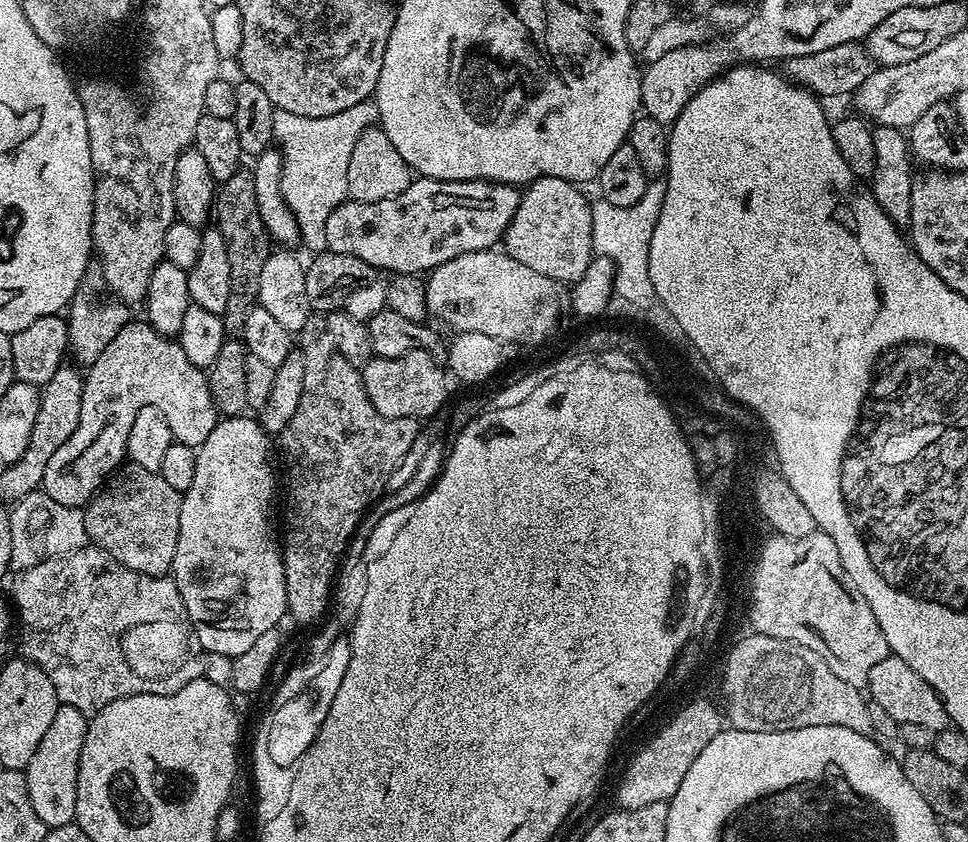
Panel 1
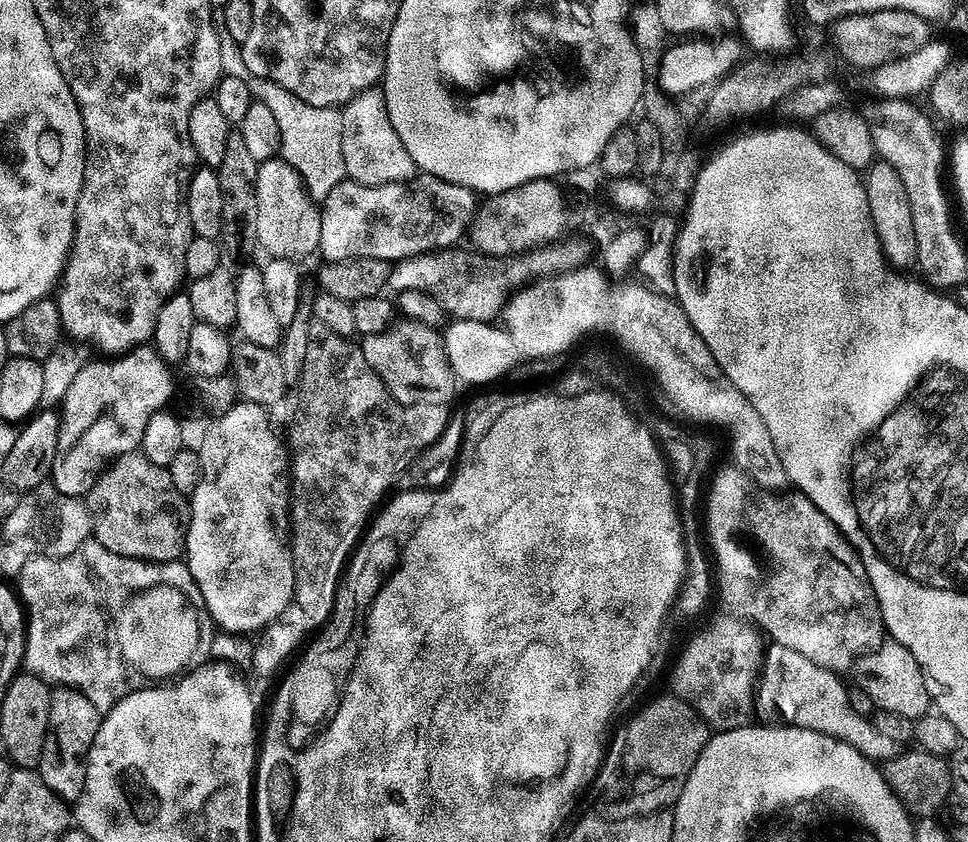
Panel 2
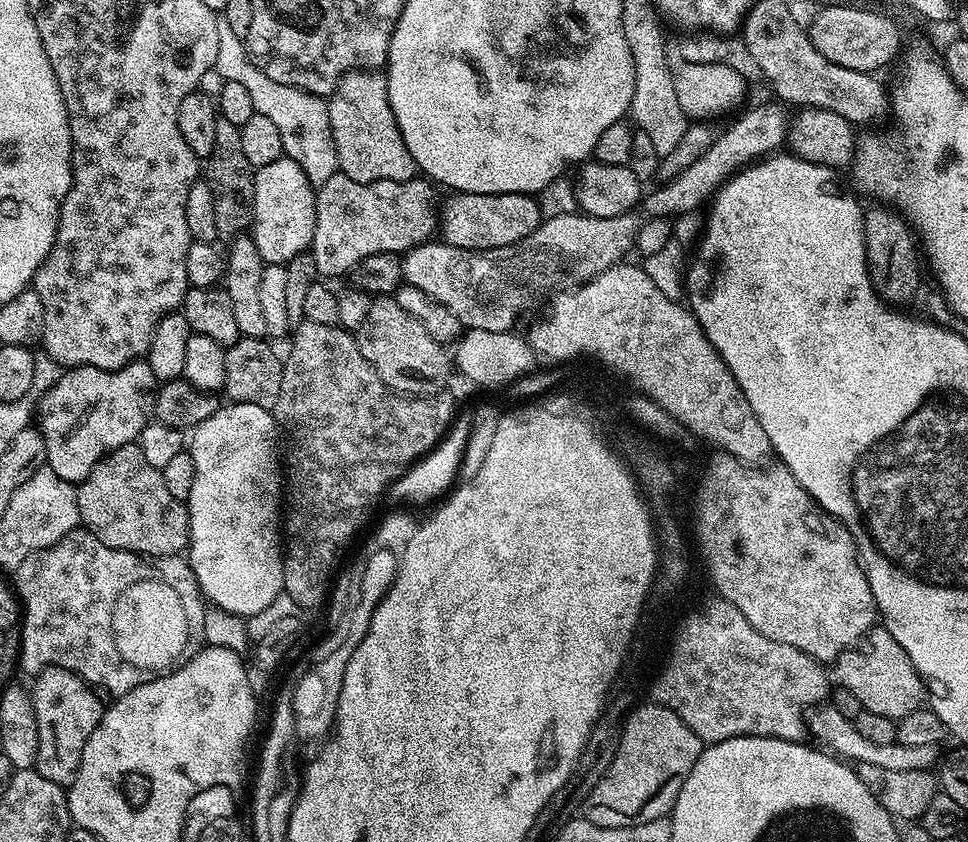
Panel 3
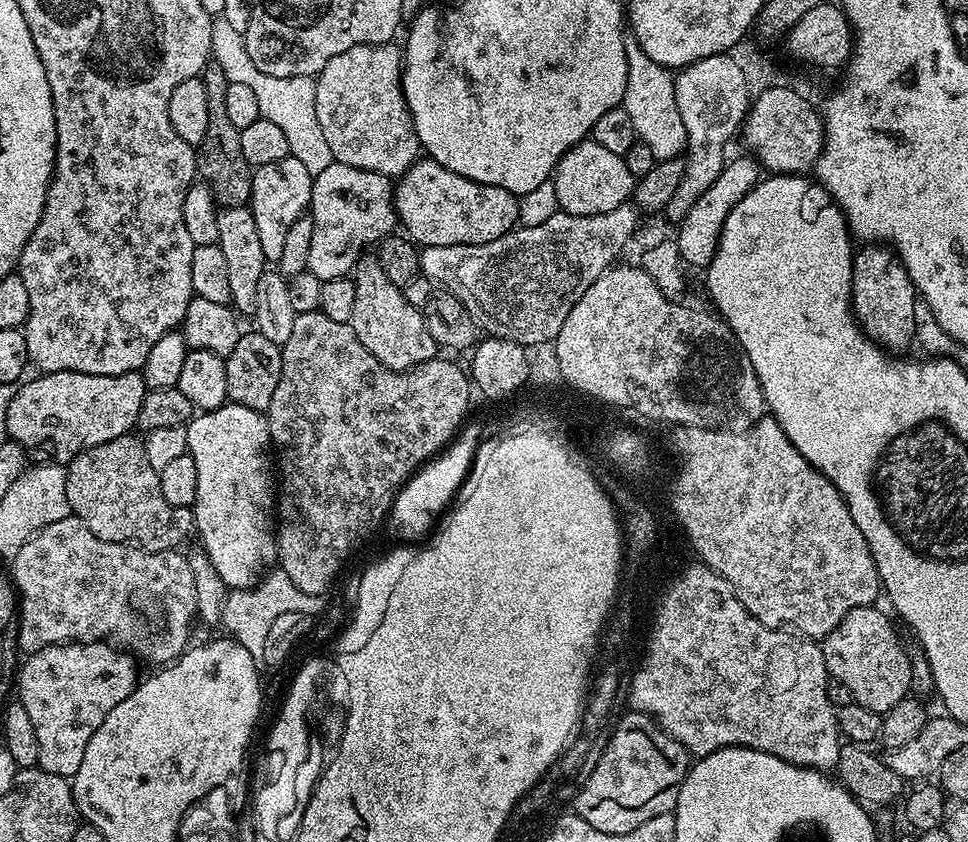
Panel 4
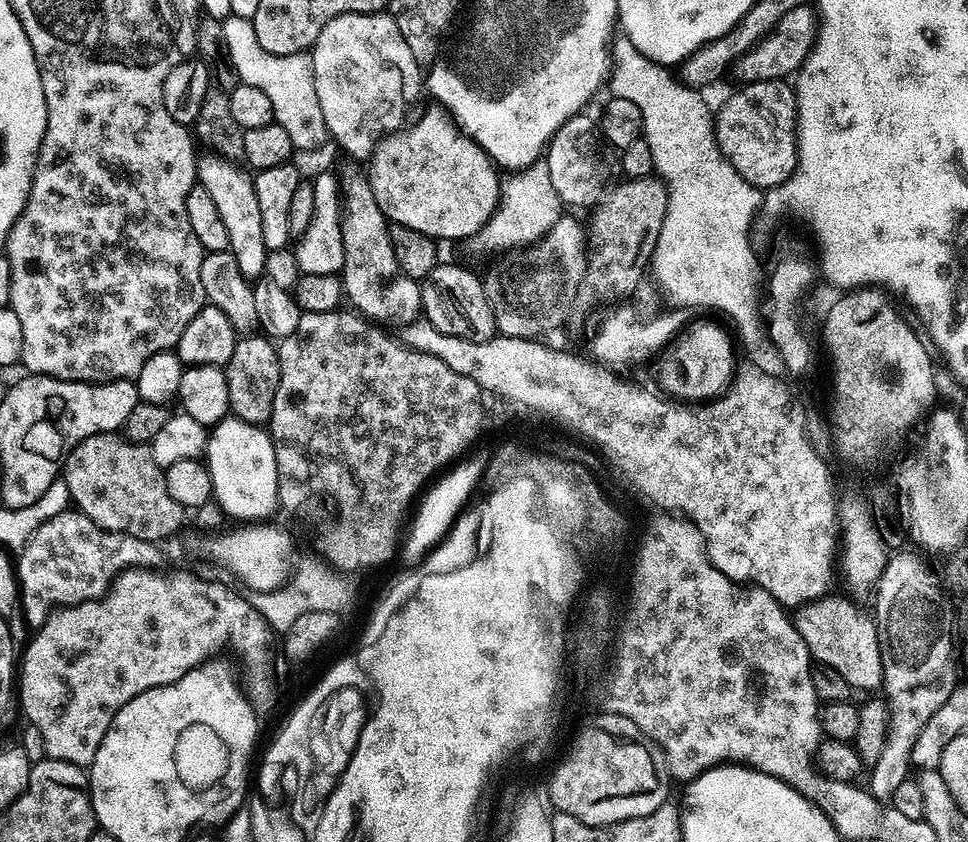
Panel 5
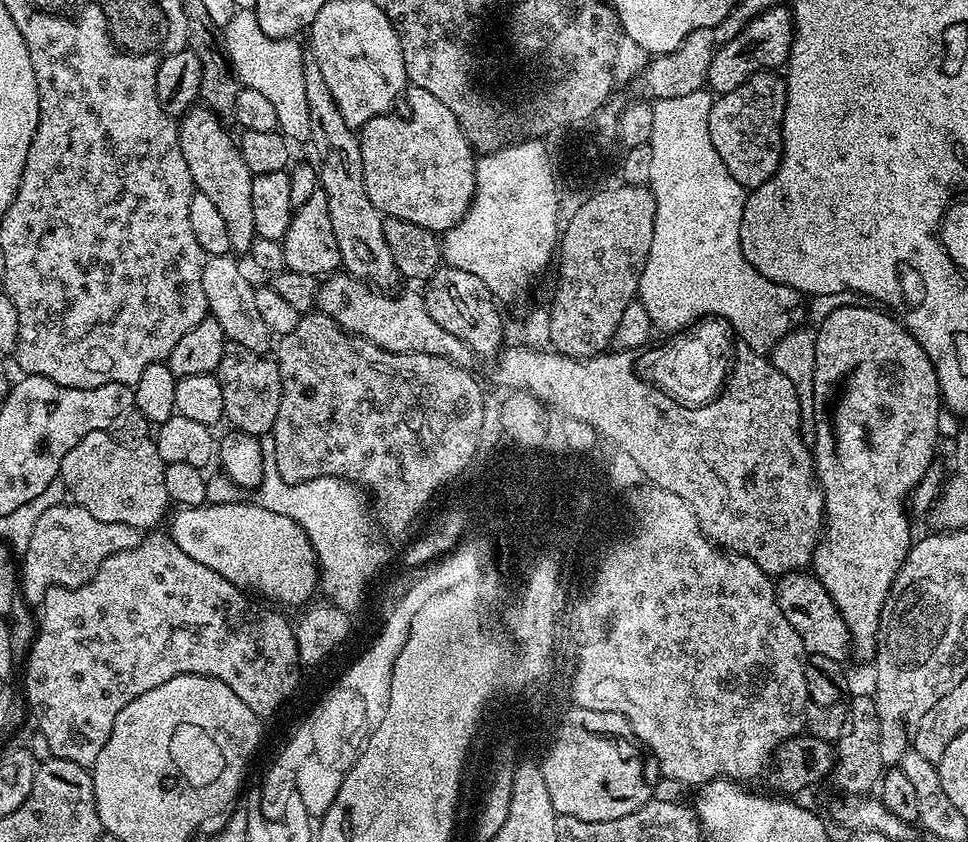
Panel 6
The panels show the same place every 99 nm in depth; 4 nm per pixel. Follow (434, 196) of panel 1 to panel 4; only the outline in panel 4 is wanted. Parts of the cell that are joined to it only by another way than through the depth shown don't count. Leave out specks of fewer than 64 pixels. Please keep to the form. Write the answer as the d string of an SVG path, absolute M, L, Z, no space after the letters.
M334 162L326 166L326 170L319 172L313 179L310 215L314 222L314 235L310 241L307 271L314 273L318 279L323 281L349 275L365 251L364 244L373 243L372 245L375 245L395 229L392 227L397 227L398 217L394 203L393 181L377 172Z

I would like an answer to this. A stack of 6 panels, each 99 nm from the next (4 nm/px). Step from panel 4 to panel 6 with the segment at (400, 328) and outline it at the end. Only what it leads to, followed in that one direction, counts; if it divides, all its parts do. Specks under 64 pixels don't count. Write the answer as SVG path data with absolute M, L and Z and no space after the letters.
M311 54L304 58L304 77L306 103L310 106L310 144L316 147L320 159L318 184L326 194L326 206L330 206L330 226L334 226L343 271L366 284L388 286L384 284L397 279L398 273L394 258L390 258L390 246L386 246L386 234L382 234L384 216L366 194L360 137L342 118L342 110L338 110L334 94L330 94L330 86L326 86L326 78L322 78L322 70L318 70L316 57Z

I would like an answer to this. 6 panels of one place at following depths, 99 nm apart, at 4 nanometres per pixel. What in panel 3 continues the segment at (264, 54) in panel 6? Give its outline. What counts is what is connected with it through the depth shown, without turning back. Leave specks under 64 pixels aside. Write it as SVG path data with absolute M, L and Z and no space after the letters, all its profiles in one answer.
M217 19L218 26L218 58L215 71L220 72L221 81L238 82L250 93L256 107L256 114L270 118L279 131L284 147L283 155L288 156L298 166L302 166L302 174L310 178L314 186L325 184L330 177L337 175L340 163L336 157L334 138L330 130L328 105L321 97L298 90L294 86L286 86L274 82L274 78L266 78L262 70L253 66L246 55L246 44L241 36L230 30L230 22Z

